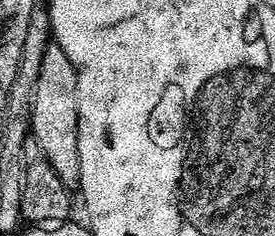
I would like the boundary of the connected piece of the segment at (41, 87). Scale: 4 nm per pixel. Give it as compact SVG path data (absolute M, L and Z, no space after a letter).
M50 45L42 57L40 76L34 84L32 95L32 119L30 135L44 150L43 158L52 166L54 173L69 185L79 184L82 177L82 157L80 156L80 90L78 72L66 57L61 47Z

